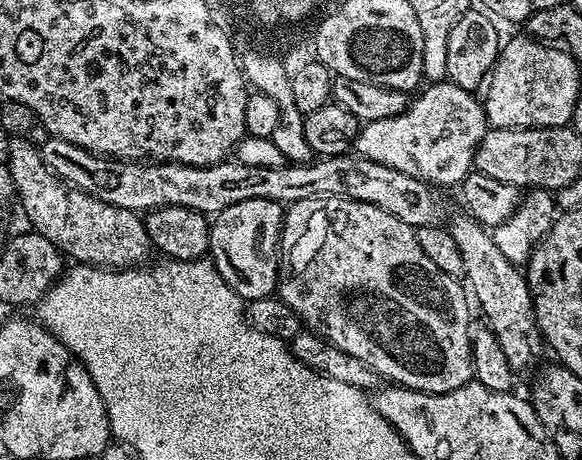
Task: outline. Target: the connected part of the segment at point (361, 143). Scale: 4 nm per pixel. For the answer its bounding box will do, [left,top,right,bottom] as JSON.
[354,79,489,184]

